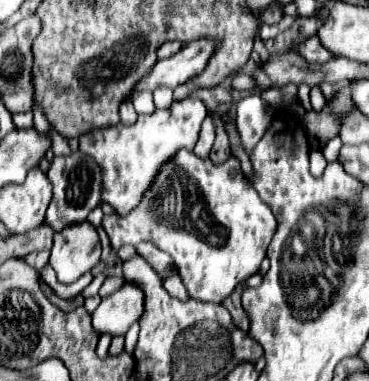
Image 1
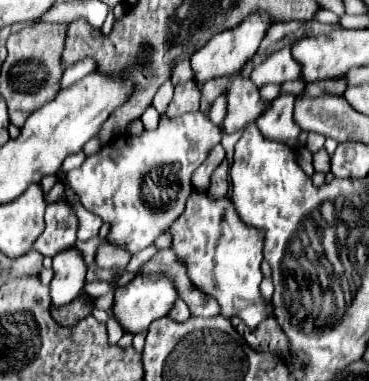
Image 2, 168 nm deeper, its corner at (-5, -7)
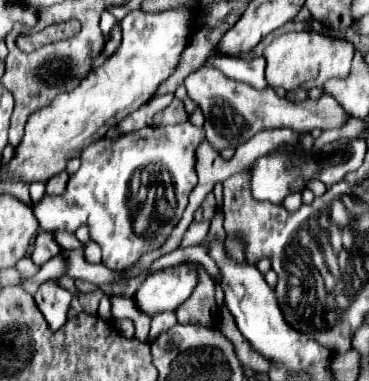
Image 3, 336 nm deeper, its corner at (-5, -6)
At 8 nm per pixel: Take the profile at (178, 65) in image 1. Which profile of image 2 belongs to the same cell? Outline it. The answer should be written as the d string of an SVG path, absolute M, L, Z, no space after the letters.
M254 12L242 24L238 24L236 28L224 30L220 34L212 36L210 42L204 48L200 48L198 52L194 52L194 56L192 56L192 68L194 68L194 74L196 74L194 80L206 82L206 80L212 80L212 78L218 78L218 76L228 76L228 74L240 72L242 66L256 54L262 38L266 36L270 26L272 26L272 20L266 12Z

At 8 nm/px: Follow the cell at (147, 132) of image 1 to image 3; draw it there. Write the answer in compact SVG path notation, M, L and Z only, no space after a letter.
M190 121L178 123L178 125L168 125L168 127L146 127L146 129L142 129L142 131L134 131L134 133L130 133L130 135L122 135L122 137L118 137L116 141L110 141L110 139L102 137L98 143L92 143L90 147L86 147L86 149L82 151L82 155L80 155L82 165L80 165L80 169L78 169L74 175L70 175L66 193L58 196L46 194L39 203L34 205L34 215L36 215L38 223L40 223L40 229L44 229L44 231L64 229L64 231L74 233L80 225L88 225L88 227L90 227L90 237L92 237L96 243L100 243L100 247L102 247L102 263L104 263L106 267L110 267L110 269L114 269L114 271L132 267L142 255L158 249L160 245L164 245L166 239L168 239L168 235L170 235L170 231L172 231L172 229L176 227L176 223L180 221L182 211L184 211L186 205L188 205L188 195L190 195L190 191L192 191L192 189L196 187L196 183L198 183L198 173L196 173L196 149L198 149L198 145L200 145L204 139L206 139L204 127L196 127L196 125L190 123Z

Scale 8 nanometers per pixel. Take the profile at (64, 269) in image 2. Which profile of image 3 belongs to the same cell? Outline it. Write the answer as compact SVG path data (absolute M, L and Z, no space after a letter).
M56 279L44 281L34 293L34 299L38 303L38 309L50 323L50 327L60 329L66 323L66 313L68 313L72 295L60 283L56 283Z

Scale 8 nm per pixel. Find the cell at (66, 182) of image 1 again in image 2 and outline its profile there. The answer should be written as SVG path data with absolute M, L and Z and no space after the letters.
M68 202L48 204L44 220L46 228L34 242L32 250L40 252L42 256L56 256L58 252L64 252L74 246L78 220Z

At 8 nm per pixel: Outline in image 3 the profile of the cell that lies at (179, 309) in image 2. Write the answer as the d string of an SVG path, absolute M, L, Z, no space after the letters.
M160 313L152 317L152 329L150 329L150 339L156 339L160 333L168 331L170 327L174 327L178 323L176 313Z

